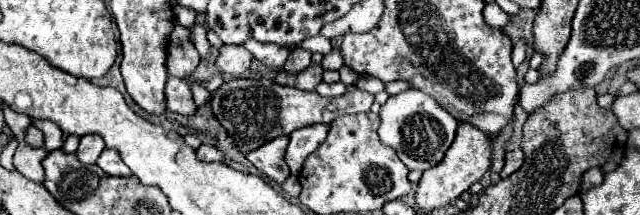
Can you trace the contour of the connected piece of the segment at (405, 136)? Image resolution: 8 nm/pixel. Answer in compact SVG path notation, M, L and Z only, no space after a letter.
M405 90L397 96L391 96L381 106L379 138L385 146L391 146L397 152L397 156L409 170L425 172L443 160L445 152L455 140L457 124L459 122L447 110L443 110L431 96L419 90Z

